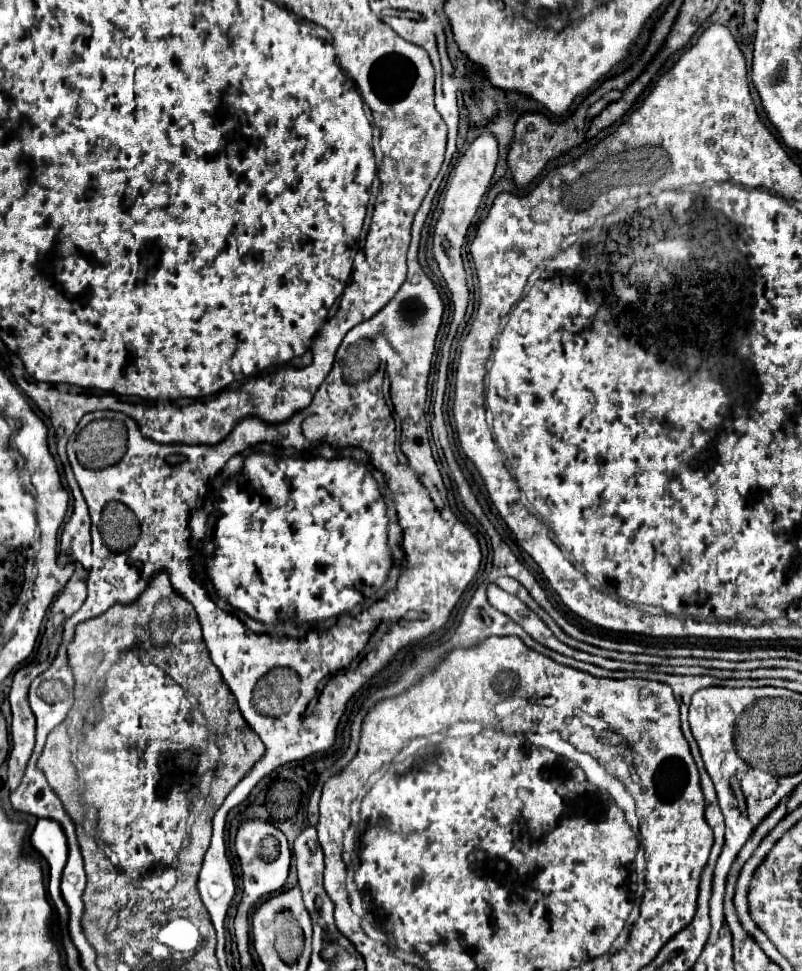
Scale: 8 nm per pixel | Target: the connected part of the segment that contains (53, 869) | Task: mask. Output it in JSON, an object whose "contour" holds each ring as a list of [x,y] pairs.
{"contour":[[[40,818],[32,830],[30,842],[50,864],[48,890],[56,906],[56,912],[68,914],[68,906],[64,904],[64,898],[60,896],[60,876],[62,876],[64,864],[68,862],[68,842],[66,842],[64,830],[60,828],[60,824],[56,824],[56,820]]]}

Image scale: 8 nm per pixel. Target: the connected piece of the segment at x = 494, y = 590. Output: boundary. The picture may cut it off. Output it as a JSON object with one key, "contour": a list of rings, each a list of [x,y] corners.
{"contour":[[[496,584],[488,586],[488,602],[504,612],[506,616],[510,616],[514,622],[518,622],[536,642],[540,642],[542,646],[556,650],[564,656],[594,664],[594,666],[602,666],[608,670],[640,670],[640,664],[628,664],[628,662],[616,662],[616,660],[608,660],[608,658],[600,658],[600,656],[592,656],[574,648],[568,648],[566,644],[560,644],[560,640],[556,640],[556,636],[552,636],[552,632],[548,632],[548,626],[524,604],[518,600],[518,596],[512,596],[504,590],[500,590]]]}

